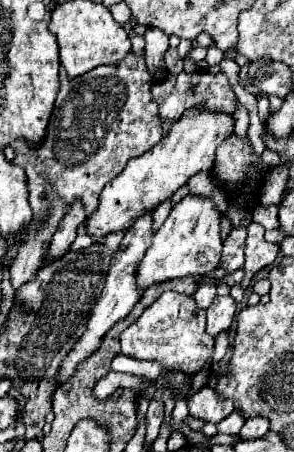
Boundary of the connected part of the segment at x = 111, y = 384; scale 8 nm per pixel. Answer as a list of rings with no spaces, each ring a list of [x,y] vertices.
[[[110,372],[108,376],[104,376],[102,382],[96,384],[96,396],[98,398],[108,398],[112,396],[118,388],[134,388],[138,394],[146,390],[149,380],[142,376],[132,374],[120,374],[120,372]]]

